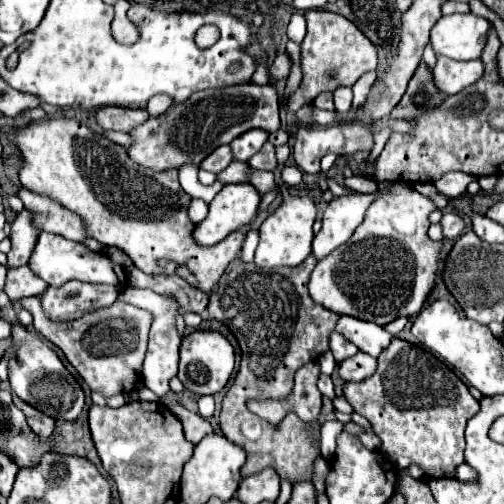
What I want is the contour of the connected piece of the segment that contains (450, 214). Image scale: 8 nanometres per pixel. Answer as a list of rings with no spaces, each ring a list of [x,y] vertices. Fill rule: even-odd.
[[[445,210],[439,224],[441,224],[443,236],[445,236],[445,238],[451,238],[451,240],[455,240],[457,236],[461,236],[461,232],[463,232],[463,228],[465,228],[463,218],[461,218],[457,212],[453,212],[453,210]]]

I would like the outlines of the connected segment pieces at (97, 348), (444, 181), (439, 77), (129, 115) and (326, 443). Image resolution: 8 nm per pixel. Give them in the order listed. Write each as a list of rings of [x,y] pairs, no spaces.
[[[25,298],[21,304],[33,314],[35,330],[63,350],[65,358],[75,366],[91,390],[99,390],[105,398],[109,398],[117,392],[133,390],[141,380],[141,364],[147,352],[147,334],[153,322],[151,312],[117,300],[115,304],[89,312],[79,320],[51,322],[45,316],[39,298]]]
[[[449,172],[443,178],[439,178],[435,182],[435,186],[447,198],[459,198],[461,194],[465,194],[467,184],[473,182],[473,180],[475,180],[475,176],[471,176],[471,174],[465,174],[465,172]]]
[[[445,56],[437,58],[437,64],[433,68],[433,82],[437,90],[445,96],[457,94],[469,84],[477,82],[483,74],[481,60],[469,60],[469,62],[455,62]]]
[[[103,106],[95,110],[95,120],[103,130],[129,132],[137,124],[145,122],[149,112],[145,108],[121,108],[121,106]]]
[[[331,420],[331,422],[325,422],[323,424],[323,430],[321,430],[321,456],[323,458],[331,458],[333,452],[335,452],[335,438],[337,434],[343,430],[343,422],[339,420]]]

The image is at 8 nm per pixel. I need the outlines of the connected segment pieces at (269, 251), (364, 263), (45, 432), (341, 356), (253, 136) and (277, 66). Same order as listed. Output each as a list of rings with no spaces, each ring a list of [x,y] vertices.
[[[283,194],[283,204],[261,224],[261,240],[255,252],[255,264],[259,268],[279,268],[279,266],[299,266],[311,254],[313,242],[313,222],[315,204],[311,198],[293,198]]]
[[[399,182],[393,184],[389,194],[381,196],[369,206],[365,220],[357,226],[349,242],[337,248],[337,252],[331,252],[327,260],[317,262],[309,280],[311,298],[337,314],[377,322],[381,326],[393,322],[399,316],[415,316],[435,286],[437,262],[427,262],[427,256],[411,256],[411,244],[427,244],[427,216],[433,210],[437,210],[437,206],[417,190],[405,188]]]
[[[13,394],[13,404],[25,414],[29,428],[31,428],[39,438],[49,438],[49,436],[53,434],[53,428],[55,428],[55,420],[53,420],[53,418],[49,418],[49,416],[45,416],[43,412],[35,410],[35,408],[29,406],[27,402],[21,402],[19,396],[15,396],[15,394]]]
[[[333,332],[329,336],[329,344],[331,344],[331,352],[333,352],[333,356],[335,356],[337,362],[343,362],[345,358],[353,356],[359,350],[353,342],[349,342],[347,338],[343,338],[339,332]]]
[[[253,128],[253,130],[237,136],[237,140],[231,142],[235,158],[247,162],[253,154],[257,154],[261,150],[261,146],[267,142],[267,138],[269,138],[269,132],[265,132],[261,128]]]
[[[277,54],[275,60],[273,60],[273,64],[271,64],[269,78],[271,78],[273,82],[283,80],[283,78],[289,76],[289,70],[291,70],[291,60],[289,60],[289,56],[287,56],[287,54]]]

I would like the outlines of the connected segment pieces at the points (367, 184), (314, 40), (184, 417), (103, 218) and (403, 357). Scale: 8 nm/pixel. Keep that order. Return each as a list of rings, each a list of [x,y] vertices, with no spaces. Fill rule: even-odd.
[[[362,176],[345,178],[344,185],[362,194],[370,194],[377,190],[376,181],[364,178]]]
[[[309,10],[303,16],[307,22],[307,36],[301,42],[303,80],[299,90],[287,102],[293,112],[297,112],[303,104],[313,102],[313,98],[321,92],[335,92],[339,86],[353,86],[361,74],[375,70],[377,66],[377,50],[353,22],[345,20],[345,16],[327,10]],[[331,70],[335,70],[335,78],[329,76]]]
[[[173,406],[171,412],[181,420],[183,430],[185,430],[185,438],[195,445],[203,440],[205,434],[211,434],[211,432],[213,432],[211,424],[209,424],[205,418],[201,418],[199,414],[189,412],[189,410],[183,408],[183,406]]]
[[[47,118],[39,124],[27,124],[17,130],[9,130],[7,138],[15,142],[23,154],[23,168],[19,172],[21,184],[35,194],[47,196],[61,206],[69,208],[71,212],[79,214],[85,222],[85,232],[89,238],[95,238],[103,246],[115,246],[121,248],[133,264],[143,270],[145,274],[163,274],[171,276],[177,274],[185,278],[195,288],[201,288],[203,292],[211,292],[211,288],[217,284],[225,268],[231,260],[239,258],[245,234],[241,230],[227,236],[227,240],[215,244],[215,246],[199,246],[193,242],[191,232],[193,224],[187,218],[187,206],[191,196],[183,192],[177,170],[173,172],[149,172],[149,168],[141,168],[139,164],[133,164],[129,160],[127,150],[101,134],[91,132],[87,126],[71,120],[71,118]]]
[[[393,338],[389,348],[377,358],[377,372],[363,382],[345,382],[343,396],[349,400],[355,412],[369,420],[373,432],[381,440],[383,454],[397,468],[415,464],[429,478],[453,478],[457,466],[465,462],[465,424],[473,414],[477,414],[479,402],[469,394],[459,376],[431,352],[401,338]]]

